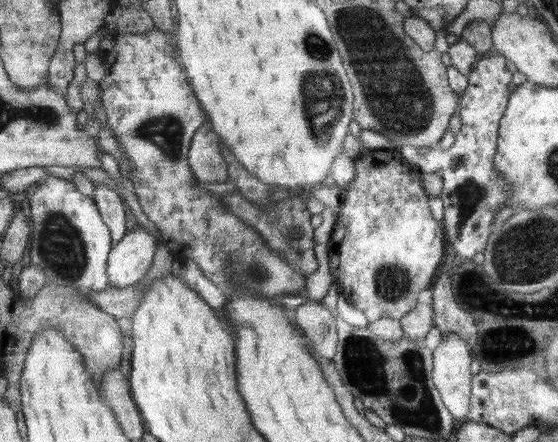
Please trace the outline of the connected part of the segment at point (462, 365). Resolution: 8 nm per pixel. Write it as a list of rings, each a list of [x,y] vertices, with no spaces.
[[[456,335],[442,338],[433,352],[433,380],[456,423],[466,420],[469,413],[470,361],[464,341]]]

